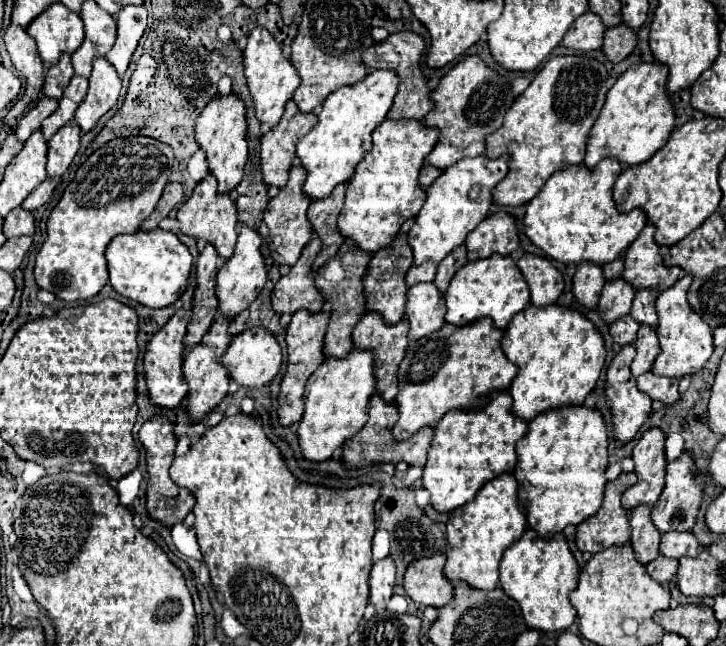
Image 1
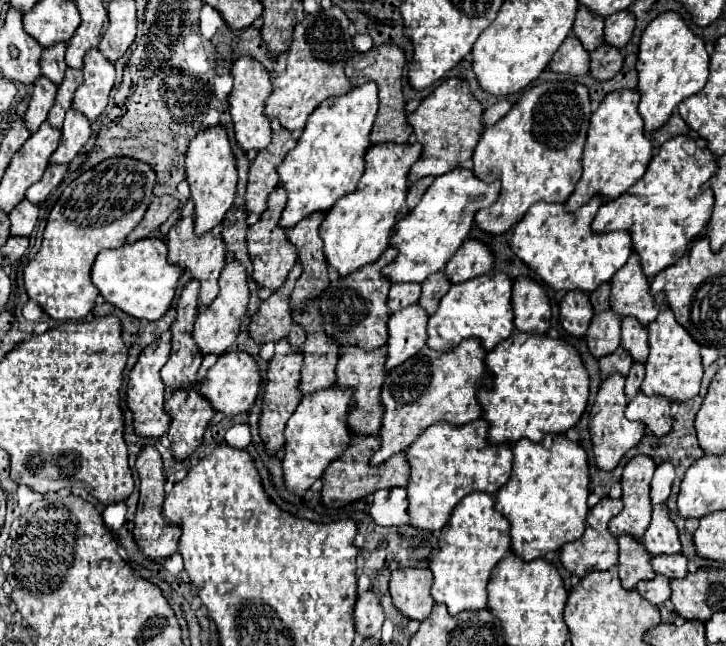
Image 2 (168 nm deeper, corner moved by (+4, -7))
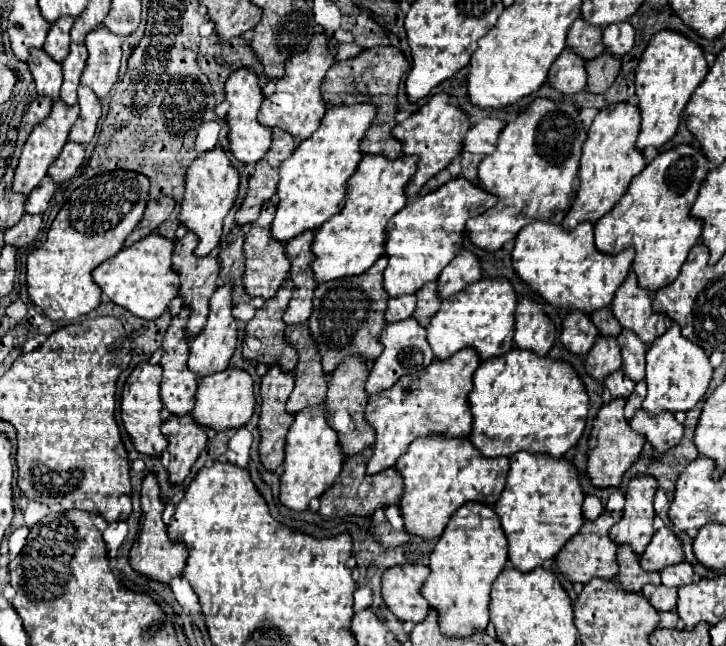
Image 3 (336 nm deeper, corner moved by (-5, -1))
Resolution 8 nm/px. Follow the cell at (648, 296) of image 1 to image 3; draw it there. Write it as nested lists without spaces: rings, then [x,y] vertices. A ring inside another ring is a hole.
[[[622,332],[618,336],[618,346],[622,354],[624,376],[628,376],[632,382],[644,380],[644,356],[646,356],[644,344],[640,344],[640,340],[632,336],[632,332]]]

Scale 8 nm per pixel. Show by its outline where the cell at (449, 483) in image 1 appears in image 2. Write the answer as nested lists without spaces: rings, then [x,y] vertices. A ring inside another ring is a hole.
[[[479,418],[463,426],[453,426],[449,422],[437,422],[429,426],[409,448],[407,448],[407,460],[411,464],[411,480],[407,484],[407,498],[409,498],[409,524],[415,528],[425,528],[425,530],[441,530],[449,518],[457,502],[461,502],[467,494],[481,490],[495,494],[509,478],[511,474],[511,462],[513,462],[513,452],[511,452],[511,442],[501,442],[501,444],[491,444],[489,438],[489,422]]]

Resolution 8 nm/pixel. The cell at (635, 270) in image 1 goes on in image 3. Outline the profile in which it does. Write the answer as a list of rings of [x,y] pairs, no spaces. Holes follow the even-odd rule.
[[[632,272],[628,274],[628,280],[616,290],[612,314],[622,328],[632,330],[646,346],[652,346],[652,342],[672,324],[670,320],[664,320],[664,316],[656,316],[652,312],[648,290],[636,284],[636,276],[632,276]]]

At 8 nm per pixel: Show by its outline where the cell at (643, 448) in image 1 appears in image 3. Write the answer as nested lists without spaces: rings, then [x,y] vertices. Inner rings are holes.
[[[638,476],[630,480],[626,488],[626,504],[622,520],[610,528],[610,540],[616,544],[632,546],[634,554],[644,554],[646,546],[654,536],[654,494],[658,482],[650,476]]]

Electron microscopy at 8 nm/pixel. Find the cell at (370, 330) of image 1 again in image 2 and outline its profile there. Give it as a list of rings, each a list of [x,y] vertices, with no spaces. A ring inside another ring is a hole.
[[[359,346],[341,348],[341,358],[337,364],[337,386],[355,388],[355,400],[353,400],[355,408],[351,408],[351,414],[349,414],[351,432],[379,434],[379,430],[381,430],[381,418],[383,418],[381,386],[387,378],[385,360],[387,360],[387,346],[381,346],[379,350],[363,350]]]

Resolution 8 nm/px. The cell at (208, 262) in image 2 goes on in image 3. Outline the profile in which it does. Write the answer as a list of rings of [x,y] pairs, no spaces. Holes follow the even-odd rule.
[[[186,232],[186,236],[176,242],[174,254],[172,254],[172,270],[180,276],[178,296],[182,298],[182,304],[186,308],[190,308],[190,318],[188,318],[188,324],[184,330],[190,340],[204,330],[206,316],[208,316],[208,300],[210,300],[212,292],[216,290],[216,280],[218,280],[218,272],[220,272],[220,260],[218,258],[214,258],[214,256],[196,258],[196,256],[192,256],[194,248],[196,248],[196,234]]]

